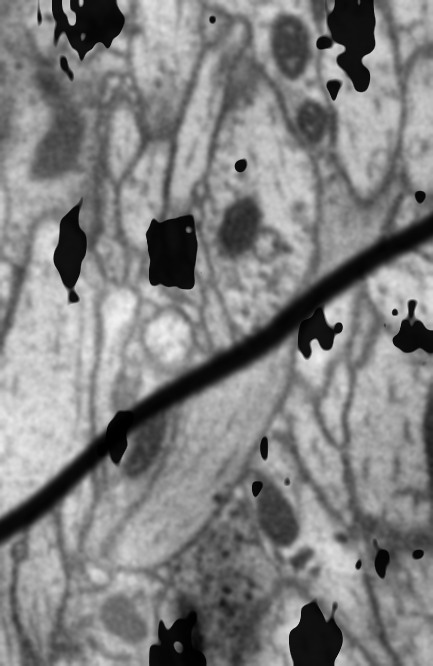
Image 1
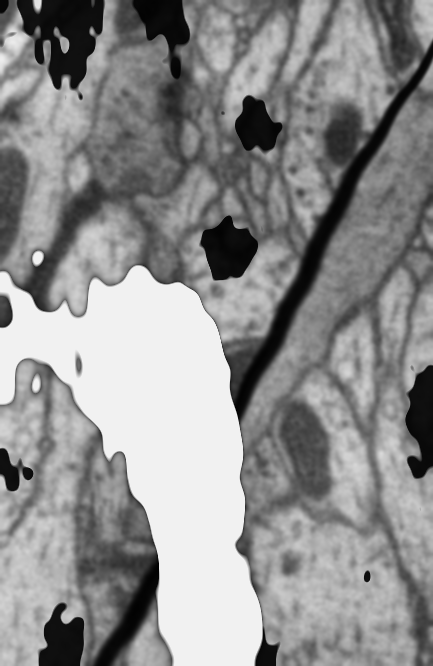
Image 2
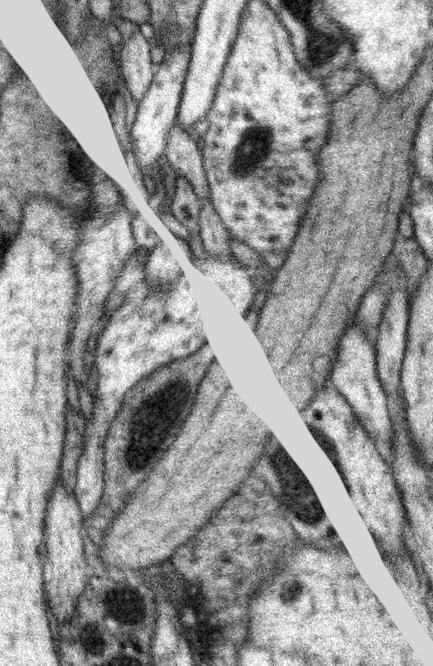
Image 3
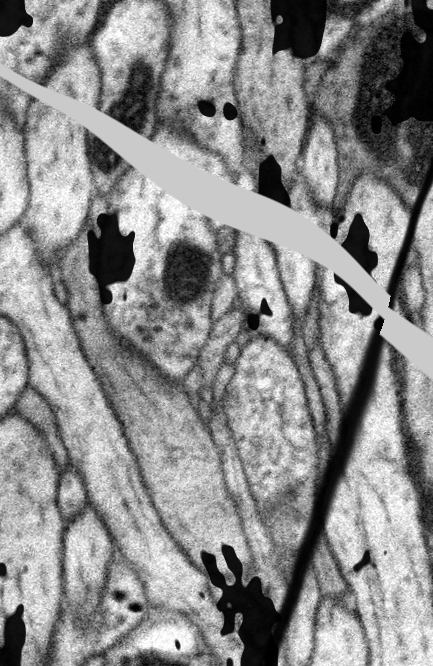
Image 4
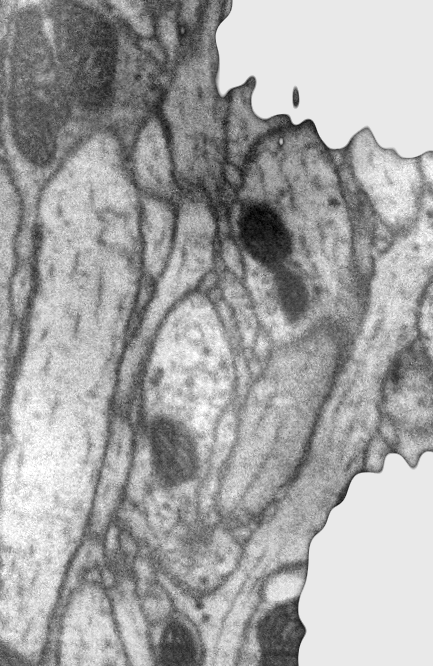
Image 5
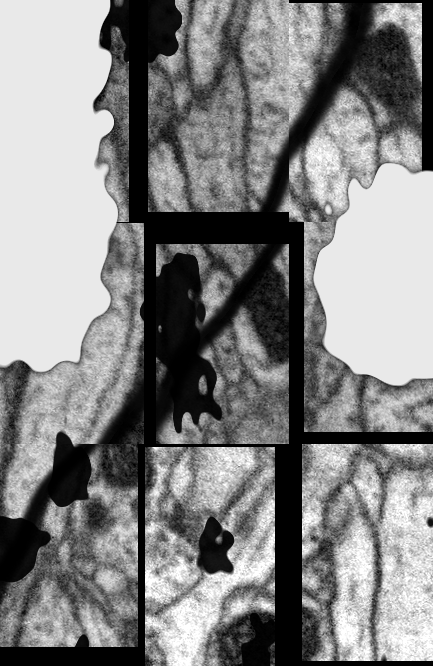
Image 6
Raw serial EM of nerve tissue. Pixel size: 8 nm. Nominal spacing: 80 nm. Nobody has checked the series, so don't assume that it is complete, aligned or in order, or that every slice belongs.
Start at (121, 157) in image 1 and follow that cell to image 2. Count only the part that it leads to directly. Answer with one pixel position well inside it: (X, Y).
(216, 35)

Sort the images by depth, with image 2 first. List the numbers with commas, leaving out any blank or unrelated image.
2, 3, 1, 4, 5, 6

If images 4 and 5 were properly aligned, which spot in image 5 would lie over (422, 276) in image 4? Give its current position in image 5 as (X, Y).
(16, 257)

